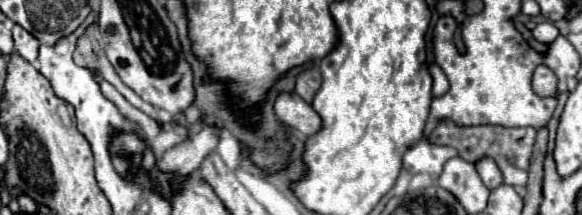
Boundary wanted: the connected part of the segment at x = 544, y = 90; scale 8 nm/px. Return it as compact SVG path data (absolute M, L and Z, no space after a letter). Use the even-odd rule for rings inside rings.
M544 64L534 70L532 86L534 86L534 92L538 96L556 96L558 94L558 90L556 90L556 74Z

